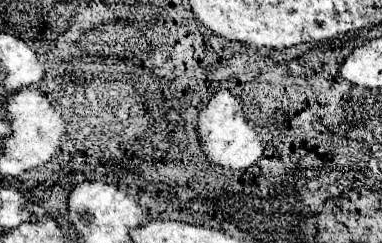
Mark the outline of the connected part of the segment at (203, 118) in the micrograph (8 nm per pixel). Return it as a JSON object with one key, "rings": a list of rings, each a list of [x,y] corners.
{"rings":[[[218,91],[210,101],[198,113],[198,121],[196,121],[200,147],[206,155],[206,159],[212,165],[220,165],[226,169],[246,169],[246,167],[256,165],[256,161],[262,157],[264,143],[252,129],[250,121],[244,119],[244,109],[242,109],[242,103],[238,101],[238,97],[234,97],[228,91]]]}

